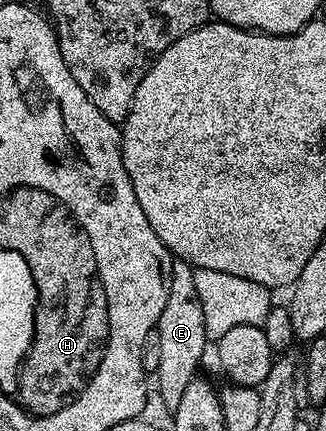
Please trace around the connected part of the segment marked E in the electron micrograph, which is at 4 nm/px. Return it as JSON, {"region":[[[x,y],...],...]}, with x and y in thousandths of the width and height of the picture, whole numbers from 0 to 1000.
{"region":[[[534,606],[525,666],[515,673],[512,703],[491,731],[479,763],[488,784],[488,858],[472,868],[494,928],[515,954],[546,947],[580,886],[601,875],[610,835],[641,796],[632,775],[632,747],[623,742],[623,715],[601,680],[589,624],[558,606]]]}

